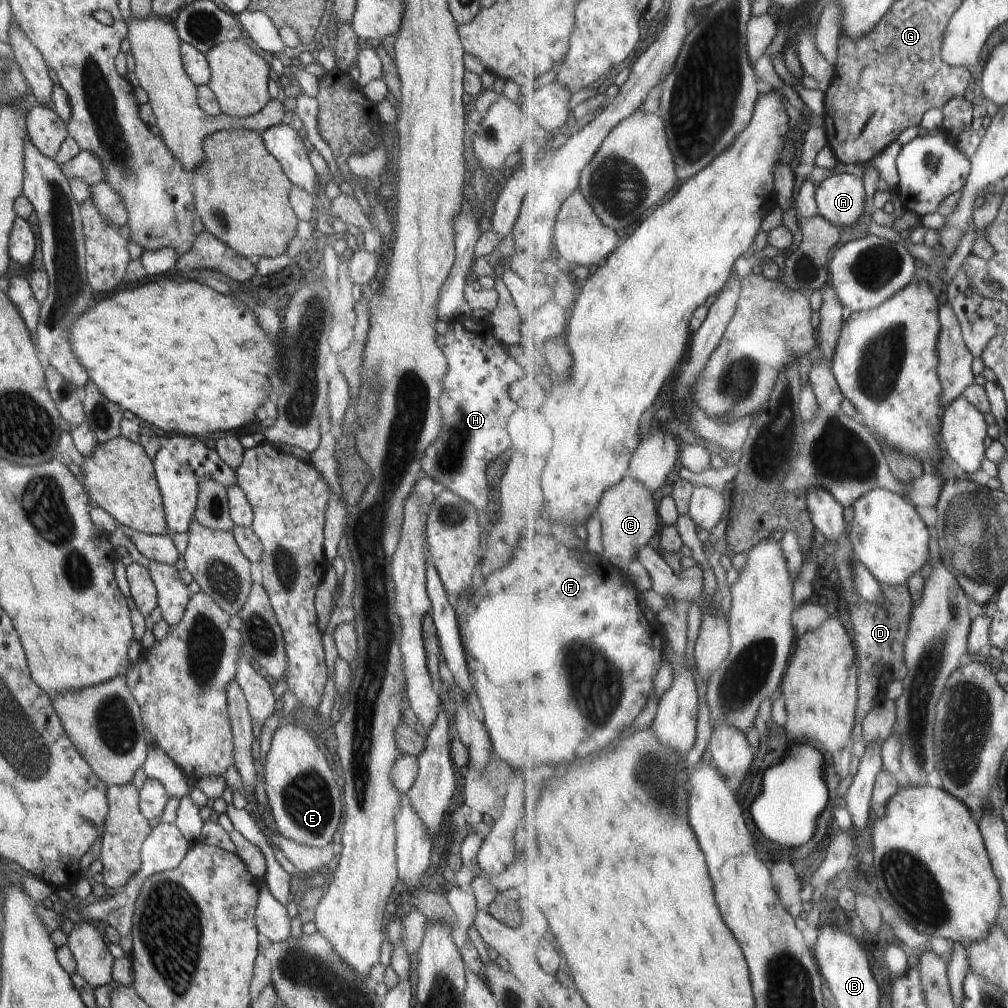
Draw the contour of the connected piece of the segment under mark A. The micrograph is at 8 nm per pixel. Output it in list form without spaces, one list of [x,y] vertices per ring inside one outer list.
[[[834,174],[817,188],[820,212],[841,228],[852,227],[866,212],[866,186],[854,174]]]

